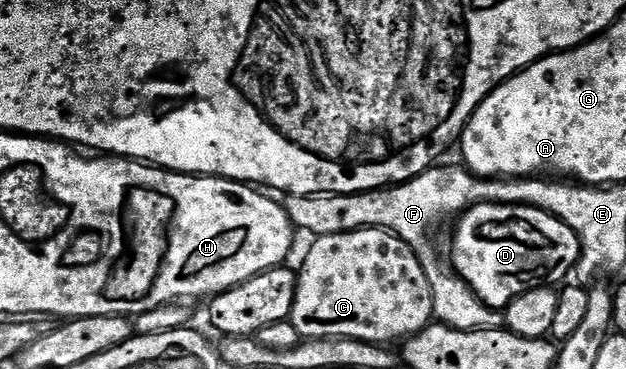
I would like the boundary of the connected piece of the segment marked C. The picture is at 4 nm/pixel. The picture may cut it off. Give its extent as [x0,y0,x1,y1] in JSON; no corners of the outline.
[291,229,434,346]

